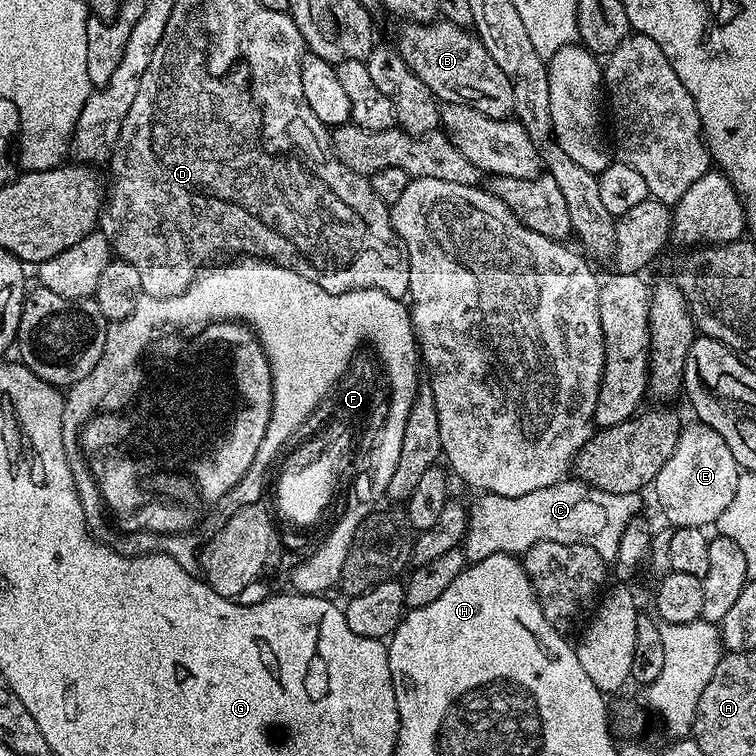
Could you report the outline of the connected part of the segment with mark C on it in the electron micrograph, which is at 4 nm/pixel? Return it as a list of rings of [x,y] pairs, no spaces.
[[[565,478],[554,486],[546,486],[538,490],[530,490],[530,494],[518,494],[518,498],[506,498],[505,496],[479,497],[480,501],[470,508],[470,527],[468,535],[462,545],[464,559],[475,562],[482,558],[490,558],[490,554],[506,552],[509,554],[523,554],[530,546],[534,546],[539,540],[550,542],[562,542],[563,544],[588,544],[605,562],[615,561],[618,554],[618,546],[622,534],[629,524],[637,519],[640,512],[640,499],[637,493],[610,494],[606,490],[598,490],[592,485],[575,478]]]

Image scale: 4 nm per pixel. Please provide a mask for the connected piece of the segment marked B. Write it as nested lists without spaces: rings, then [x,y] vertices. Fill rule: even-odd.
[[[437,18],[431,24],[413,24],[411,22],[401,23],[400,33],[394,41],[400,57],[430,86],[430,90],[441,102],[459,102],[469,104],[474,110],[486,114],[490,118],[507,120],[515,113],[516,103],[514,102],[514,89],[510,86],[510,78],[502,74],[498,62],[490,58],[486,46],[476,37],[475,31],[469,30],[465,25],[455,24],[450,20]]]

